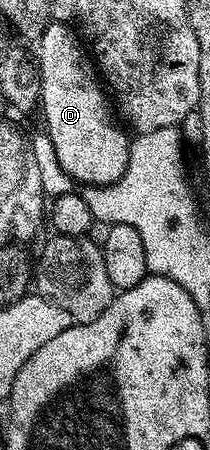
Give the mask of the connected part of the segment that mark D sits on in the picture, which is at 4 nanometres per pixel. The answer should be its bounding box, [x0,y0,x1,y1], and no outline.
[36,22,131,186]

